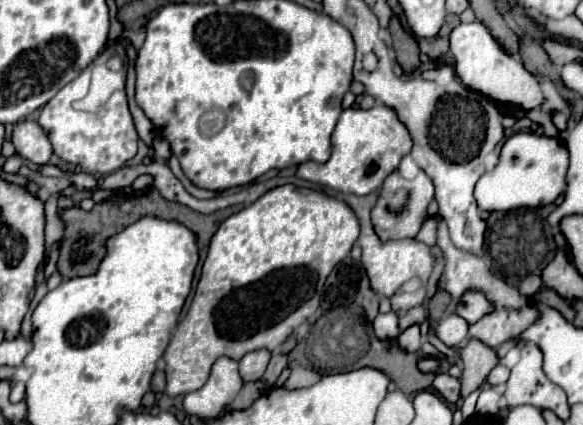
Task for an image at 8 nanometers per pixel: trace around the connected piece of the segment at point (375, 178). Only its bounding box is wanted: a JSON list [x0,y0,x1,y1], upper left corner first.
[297,104,413,196]

